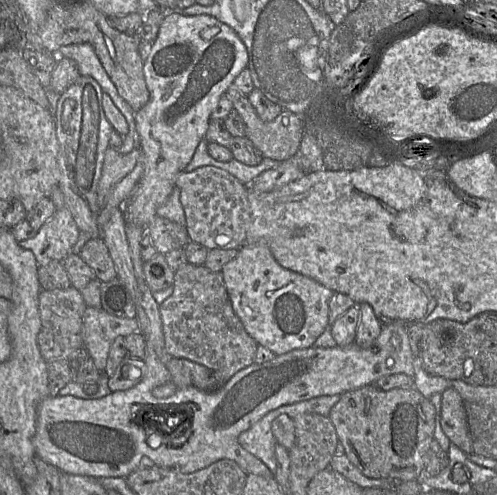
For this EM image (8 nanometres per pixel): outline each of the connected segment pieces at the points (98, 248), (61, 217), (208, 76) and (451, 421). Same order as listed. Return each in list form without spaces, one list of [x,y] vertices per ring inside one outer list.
[[[101,235],[90,238],[78,254],[101,282],[117,277],[117,271]]]
[[[68,208],[57,209],[40,227],[34,237],[18,242],[23,249],[30,250],[38,266],[51,260],[62,261],[77,243],[80,230]]]
[[[167,11],[160,24],[158,37],[144,61],[143,72],[149,100],[135,113],[135,123],[145,167],[141,179],[122,207],[125,221],[148,228],[157,216],[157,209],[166,202],[176,186],[178,174],[191,162],[197,146],[205,138],[210,116],[220,98],[226,94],[238,74],[247,67],[247,48],[227,24],[206,14],[186,16],[182,11]]]
[[[452,386],[442,392],[440,421],[442,430],[451,443],[467,455],[473,454],[473,443],[463,400]]]

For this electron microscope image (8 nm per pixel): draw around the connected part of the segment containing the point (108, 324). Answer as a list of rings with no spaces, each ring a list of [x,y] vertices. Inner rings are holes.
[[[87,307],[83,317],[82,338],[84,349],[94,360],[96,368],[103,374],[108,353],[118,336],[126,337],[140,332],[136,318],[121,318],[109,314],[103,308]]]

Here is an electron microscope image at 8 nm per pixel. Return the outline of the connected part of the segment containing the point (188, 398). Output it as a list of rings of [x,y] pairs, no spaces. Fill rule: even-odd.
[[[386,325],[382,327],[381,333],[379,337],[376,339],[374,344],[368,348],[368,349],[363,349],[357,346],[355,343],[352,343],[348,346],[345,347],[339,347],[335,346],[333,348],[319,348],[319,347],[310,347],[306,349],[297,349],[290,351],[286,354],[276,356],[273,360],[266,362],[264,364],[255,364],[253,363],[251,366],[244,368],[237,372],[228,382],[226,382],[224,385],[221,385],[221,387],[214,391],[214,392],[205,392],[202,390],[197,389],[194,386],[188,386],[181,388],[175,392],[170,397],[167,398],[156,398],[153,395],[153,389],[164,385],[168,382],[171,381],[171,373],[166,367],[166,365],[163,363],[161,358],[156,354],[156,352],[153,350],[152,347],[147,347],[146,346],[146,354],[145,354],[145,363],[147,366],[147,373],[145,378],[135,385],[134,387],[128,389],[128,390],[123,390],[123,391],[116,391],[116,392],[111,392],[110,394],[99,398],[99,399],[82,399],[78,398],[75,396],[48,396],[44,398],[37,410],[37,420],[36,420],[36,433],[33,438],[33,445],[35,449],[35,453],[37,457],[41,458],[43,461],[57,467],[61,472],[65,473],[70,473],[70,474],[75,474],[75,475],[83,475],[83,476],[89,476],[89,477],[94,477],[94,478],[107,478],[107,477],[123,477],[126,478],[129,476],[133,471],[138,469],[141,465],[141,461],[143,458],[149,458],[155,465],[159,467],[164,467],[164,468],[170,468],[170,469],[176,469],[179,472],[183,474],[190,474],[194,473],[196,471],[202,470],[209,465],[213,464],[214,462],[217,462],[221,459],[229,459],[235,461],[241,469],[246,473],[246,474],[254,474],[254,475],[259,475],[265,478],[271,478],[274,477],[273,473],[270,471],[270,469],[258,458],[256,458],[254,455],[246,451],[244,448],[241,447],[238,441],[239,435],[248,430],[252,425],[254,425],[256,422],[258,422],[261,418],[263,418],[266,414],[269,412],[284,406],[284,405],[289,405],[289,404],[294,404],[302,401],[306,401],[312,398],[320,397],[320,396],[332,396],[332,395],[342,395],[345,392],[352,391],[355,389],[358,389],[360,387],[366,386],[366,385],[375,385],[375,382],[380,379],[381,377],[384,376],[389,376],[392,374],[400,374],[404,373],[408,376],[414,377],[418,366],[418,362],[416,358],[414,357],[411,346],[410,346],[410,341],[409,337],[406,331],[406,326],[410,325]],[[187,407],[193,407],[193,409],[190,409],[188,411],[188,418],[182,421],[179,418],[171,418],[168,416],[167,421],[165,421],[162,417],[157,418],[156,416],[153,416],[152,414],[145,413],[144,415],[141,416],[141,420],[138,421],[138,416],[141,410],[150,410],[150,411],[157,411],[161,409],[182,409],[182,408],[187,408]],[[192,427],[192,432],[191,435],[189,436],[188,440],[180,447],[170,447],[168,446],[168,437],[173,436],[175,433],[179,432],[187,432],[190,428]]]

